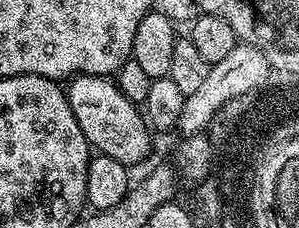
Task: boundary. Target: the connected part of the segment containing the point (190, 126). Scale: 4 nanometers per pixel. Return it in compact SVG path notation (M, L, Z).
M237 42L234 50L230 50L230 55L222 58L222 62L211 65L206 74L202 87L194 90L184 98L182 114L178 125L179 131L184 134L200 134L205 131L204 127L219 114L220 111L227 109L232 99L240 95L246 95L251 91L258 91L269 83L268 72L270 65L266 54L262 54L260 48L255 48L243 42Z

